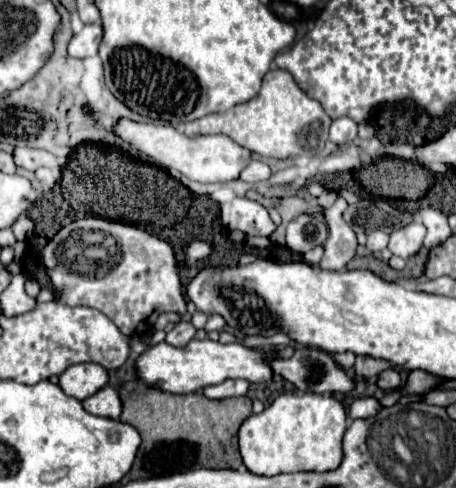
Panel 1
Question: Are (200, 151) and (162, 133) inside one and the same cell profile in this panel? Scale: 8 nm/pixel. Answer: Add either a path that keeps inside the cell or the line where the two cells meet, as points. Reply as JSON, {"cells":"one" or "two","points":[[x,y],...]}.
{"cells":"one","points":[[182,144]]}

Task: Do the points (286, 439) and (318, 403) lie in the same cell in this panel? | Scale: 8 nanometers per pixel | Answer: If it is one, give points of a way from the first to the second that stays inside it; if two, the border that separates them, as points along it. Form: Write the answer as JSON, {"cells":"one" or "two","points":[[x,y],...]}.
{"cells":"one","points":[[317,427]]}

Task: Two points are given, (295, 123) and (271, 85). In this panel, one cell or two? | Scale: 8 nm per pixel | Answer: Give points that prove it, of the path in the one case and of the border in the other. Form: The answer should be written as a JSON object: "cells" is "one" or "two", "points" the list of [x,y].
{"cells":"one","points":[[286,103]]}

